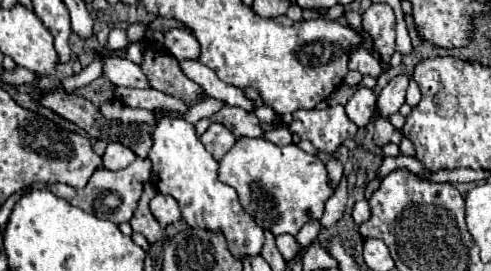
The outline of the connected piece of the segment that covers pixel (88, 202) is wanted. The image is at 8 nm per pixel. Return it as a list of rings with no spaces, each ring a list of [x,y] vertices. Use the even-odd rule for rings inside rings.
[[[136,158],[128,168],[118,170],[118,172],[98,168],[94,172],[94,176],[90,178],[90,182],[82,190],[76,190],[76,188],[66,186],[66,184],[52,184],[50,190],[58,198],[64,198],[66,202],[70,202],[72,206],[82,208],[84,212],[90,212],[90,214],[94,214],[94,216],[98,216],[102,220],[110,220],[114,224],[122,224],[122,222],[128,222],[130,216],[134,214],[134,208],[138,206],[144,184],[150,180],[150,176],[152,176],[150,160],[148,158]]]

